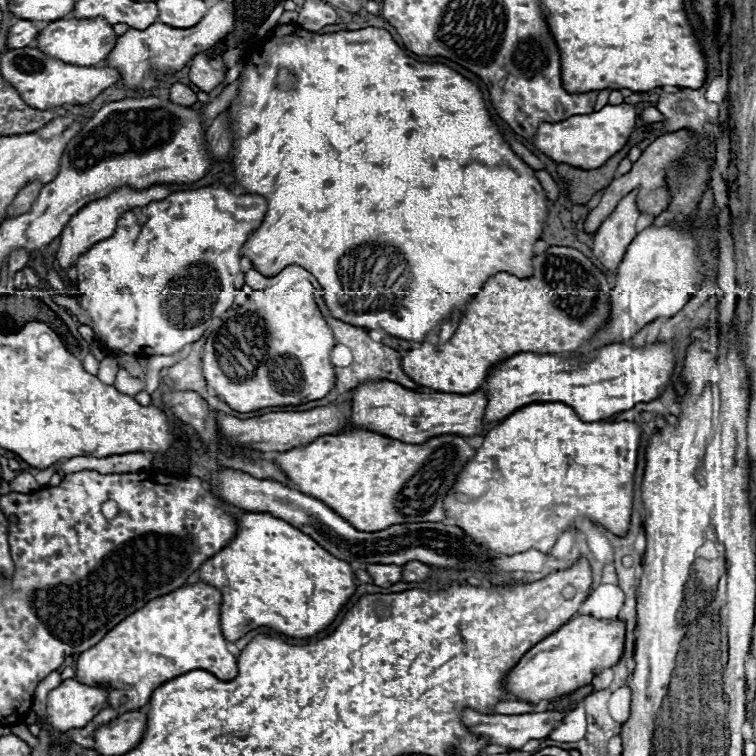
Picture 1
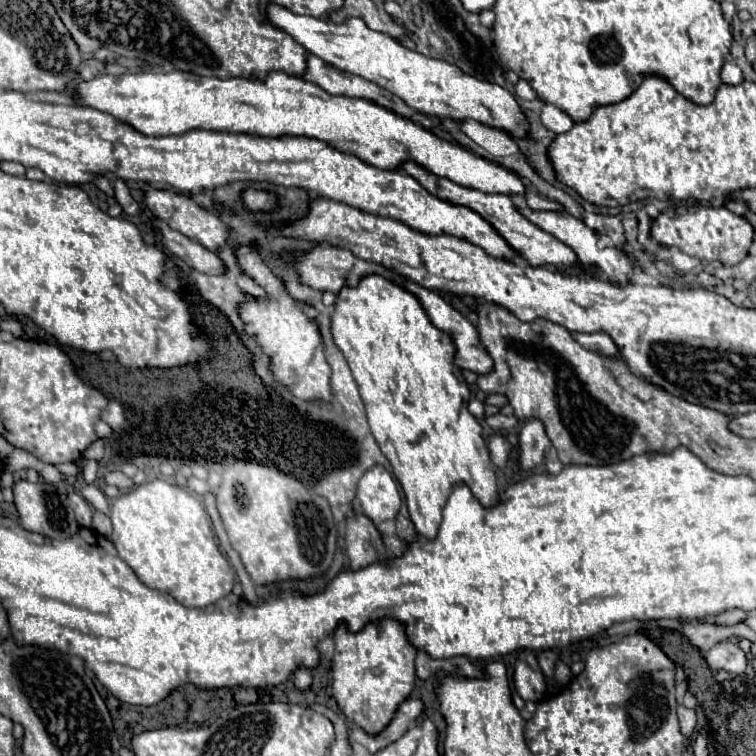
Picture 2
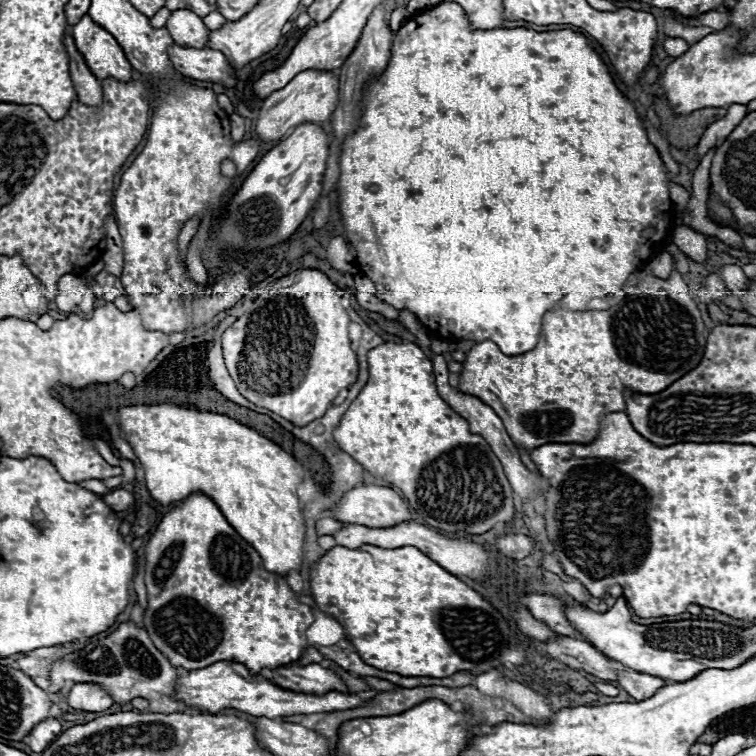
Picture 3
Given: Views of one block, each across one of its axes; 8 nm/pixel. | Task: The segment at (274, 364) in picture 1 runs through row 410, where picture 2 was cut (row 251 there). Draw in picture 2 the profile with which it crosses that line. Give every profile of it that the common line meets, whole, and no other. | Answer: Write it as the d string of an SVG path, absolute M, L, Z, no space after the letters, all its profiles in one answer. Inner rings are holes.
M240 246L238 260L242 270L268 294L264 298L254 298L254 302L242 302L240 316L246 322L246 334L254 336L262 350L270 356L276 380L288 386L294 392L294 396L302 400L330 400L330 366L324 358L316 322L308 318L300 304L286 294L284 284L266 268L262 258L254 250Z

